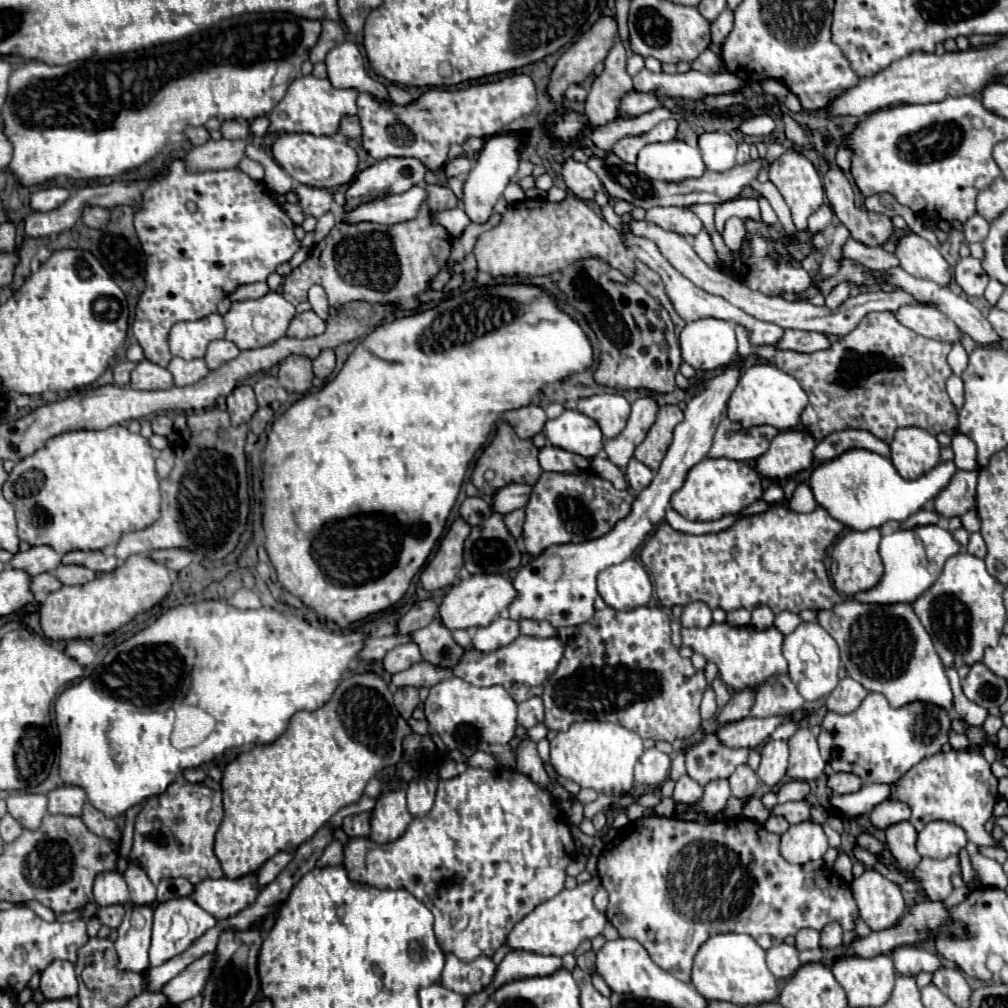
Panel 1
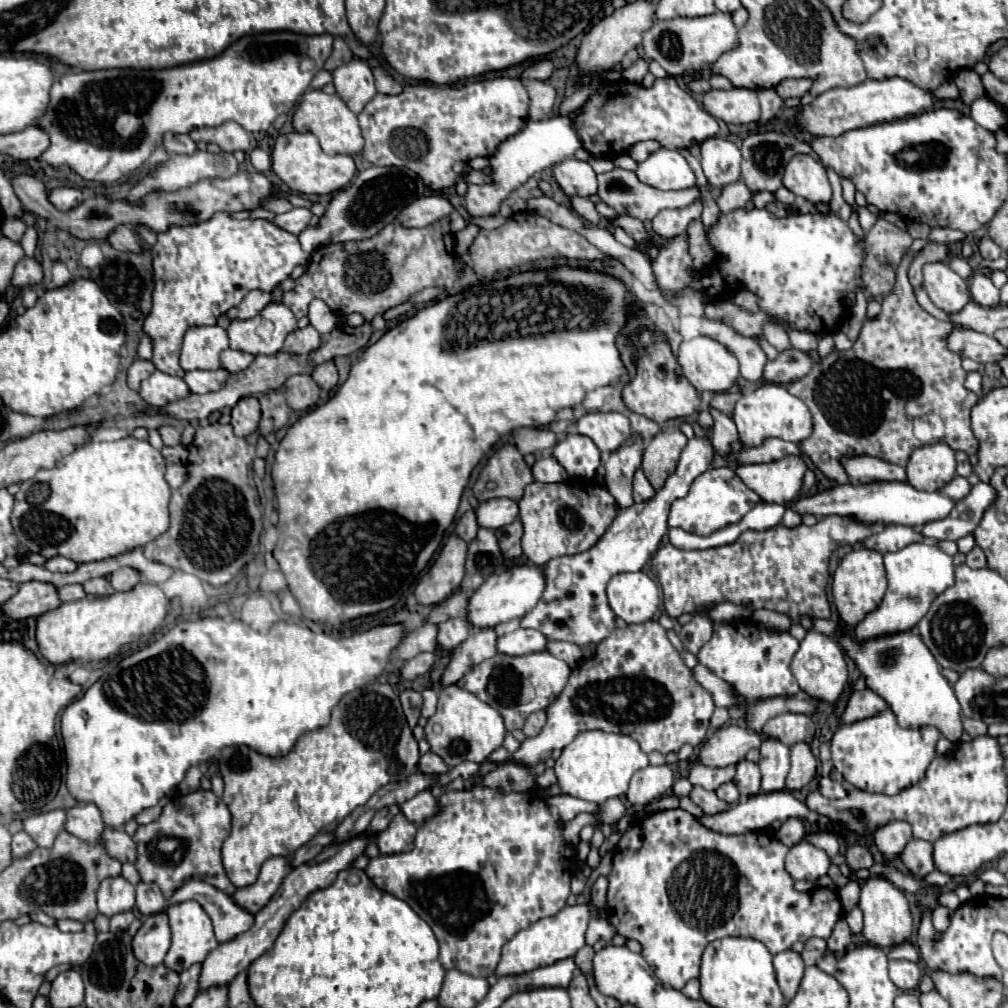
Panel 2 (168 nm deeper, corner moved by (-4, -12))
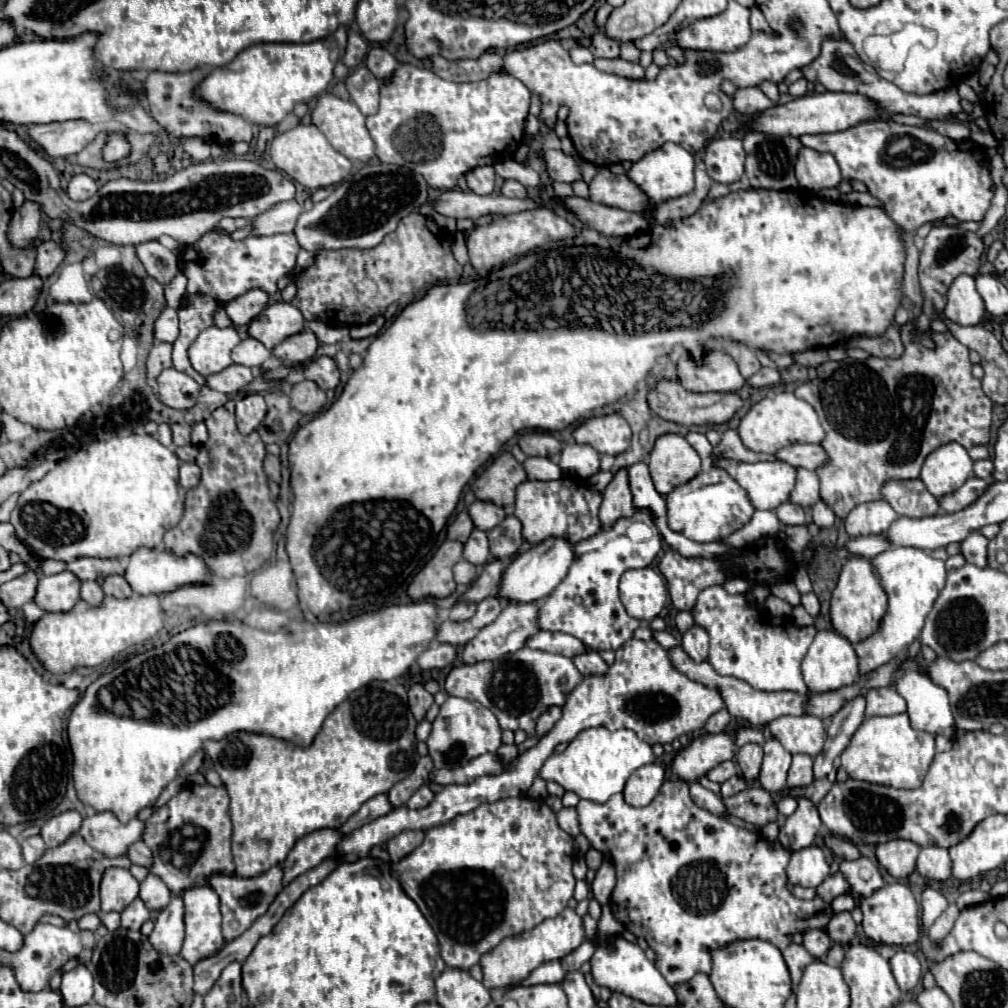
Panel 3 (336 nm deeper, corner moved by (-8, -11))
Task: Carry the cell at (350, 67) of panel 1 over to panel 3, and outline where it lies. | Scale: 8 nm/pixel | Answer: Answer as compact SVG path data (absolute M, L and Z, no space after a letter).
M365 65L353 69L349 73L349 77L345 79L345 85L347 85L347 91L351 95L351 101L359 107L359 111L363 115L373 115L377 111L379 81Z

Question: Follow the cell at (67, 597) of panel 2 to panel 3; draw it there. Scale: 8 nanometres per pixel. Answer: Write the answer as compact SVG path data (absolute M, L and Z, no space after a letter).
M83 581L81 583L81 599L91 603L91 605L99 605L103 601L103 589L97 581Z

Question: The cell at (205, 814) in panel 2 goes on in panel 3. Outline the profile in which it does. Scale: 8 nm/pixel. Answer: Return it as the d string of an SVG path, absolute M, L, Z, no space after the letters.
M189 785L181 789L167 805L159 807L145 821L143 841L153 853L149 871L161 877L173 895L203 885L211 875L231 875L235 865L231 859L231 819L225 787Z

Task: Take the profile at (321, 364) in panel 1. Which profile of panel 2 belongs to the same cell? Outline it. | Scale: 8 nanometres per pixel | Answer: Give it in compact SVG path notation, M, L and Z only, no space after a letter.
M329 360L329 362L323 362L323 364L319 364L315 370L313 370L313 380L319 384L319 388L323 388L323 390L331 390L331 388L335 388L335 384L337 384L337 368L335 368L335 364Z

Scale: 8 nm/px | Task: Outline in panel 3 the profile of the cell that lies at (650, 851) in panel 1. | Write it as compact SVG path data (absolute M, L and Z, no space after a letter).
M665 781L657 797L647 807L631 807L623 795L613 795L607 803L581 799L577 805L581 833L601 853L609 853L617 871L617 885L611 893L611 909L615 919L623 923L635 937L643 937L655 951L655 967L671 987L687 983L697 973L711 971L711 951L723 949L737 939L765 939L781 951L791 945L795 933L825 929L835 915L831 903L819 895L811 901L797 899L787 889L785 867L789 851L765 839L759 831L737 827L707 809L697 807L689 797L685 781Z

